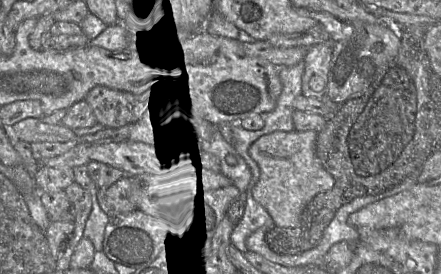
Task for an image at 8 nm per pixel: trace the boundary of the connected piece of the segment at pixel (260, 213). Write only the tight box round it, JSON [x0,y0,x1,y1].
[230,189,275,253]

